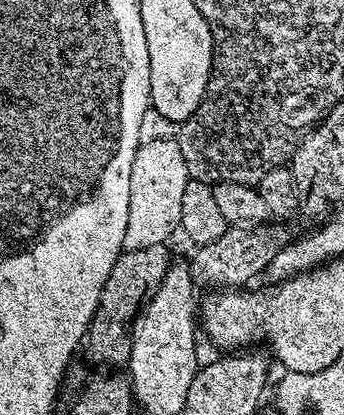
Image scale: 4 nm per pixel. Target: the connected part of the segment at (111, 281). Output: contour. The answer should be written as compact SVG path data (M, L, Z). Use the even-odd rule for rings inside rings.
M161 243L145 249L122 250L121 255L111 265L111 273L107 273L107 281L103 285L103 293L99 297L99 305L89 322L87 338L83 343L83 355L98 363L101 367L121 367L128 364L133 344L133 322L138 313L151 297L155 297L155 289L163 281L167 273L171 256L169 247Z

